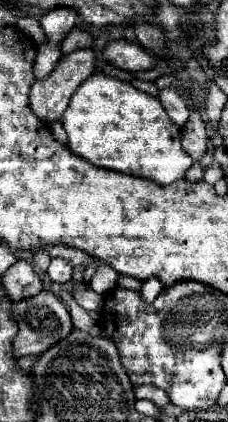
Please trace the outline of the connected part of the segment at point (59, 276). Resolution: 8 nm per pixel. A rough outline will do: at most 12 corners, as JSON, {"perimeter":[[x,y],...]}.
{"perimeter":[[52,258],[48,266],[50,280],[68,284],[74,266],[64,258]]}

